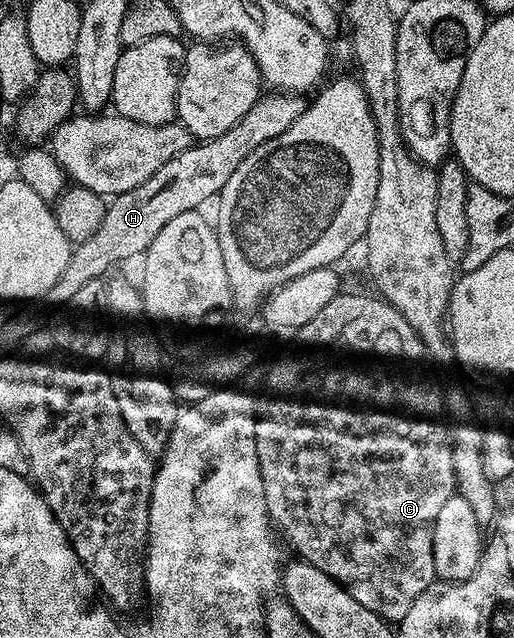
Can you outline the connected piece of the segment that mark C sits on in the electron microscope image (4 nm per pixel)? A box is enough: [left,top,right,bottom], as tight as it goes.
[255,295,457,622]

